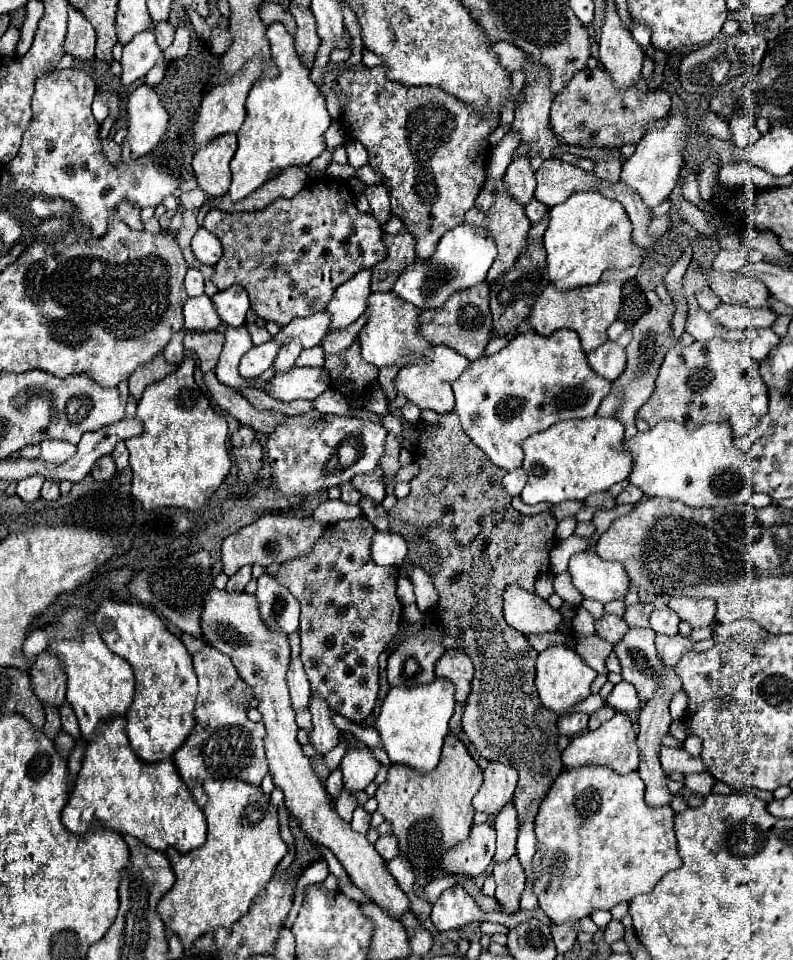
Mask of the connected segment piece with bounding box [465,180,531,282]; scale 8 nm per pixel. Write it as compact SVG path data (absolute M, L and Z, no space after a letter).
M489 180L483 184L483 190L479 192L475 204L465 214L465 222L469 222L477 230L487 232L497 244L499 254L487 272L487 282L495 282L499 274L505 274L513 266L517 256L527 248L527 232L531 228L531 222L525 216L525 210L521 206L515 206L515 202L511 202L507 188L503 186L503 180Z

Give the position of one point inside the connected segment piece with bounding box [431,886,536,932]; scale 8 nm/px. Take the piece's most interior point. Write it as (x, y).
(455, 908)

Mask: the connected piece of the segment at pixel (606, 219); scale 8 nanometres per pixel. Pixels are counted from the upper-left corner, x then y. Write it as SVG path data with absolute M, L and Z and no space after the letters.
M591 190L591 192L575 192L565 202L553 206L549 210L549 226L543 236L543 246L547 252L547 276L549 282L553 282L559 290L571 290L587 284L599 282L601 274L607 268L629 268L641 262L641 254L633 250L631 244L631 222L627 218L627 212L617 200L605 198L605 194Z

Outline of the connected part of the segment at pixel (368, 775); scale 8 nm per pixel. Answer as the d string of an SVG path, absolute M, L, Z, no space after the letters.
M369 748L357 750L357 752L347 752L341 766L343 766L343 788L341 788L339 796L343 792L351 794L351 792L365 790L373 782L377 770L381 768L381 764L377 762L377 758L371 754Z

